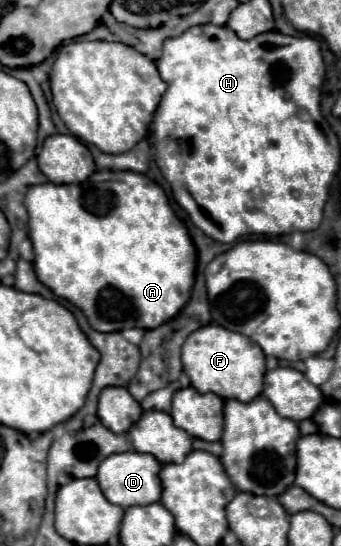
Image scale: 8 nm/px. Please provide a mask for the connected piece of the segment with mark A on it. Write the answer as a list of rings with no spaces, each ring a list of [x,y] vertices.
[[[94,172],[82,184],[40,184],[26,194],[28,236],[34,246],[34,272],[56,296],[80,308],[98,332],[158,328],[174,318],[190,298],[196,248],[176,218],[166,192],[138,172]]]

